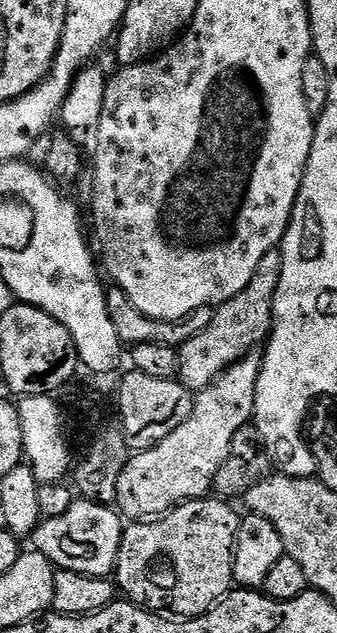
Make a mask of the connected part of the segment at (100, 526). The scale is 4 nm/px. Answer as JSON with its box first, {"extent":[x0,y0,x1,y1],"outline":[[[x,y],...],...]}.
{"extent":[32,498,124,577],"outline":[[[85,498],[75,499],[72,506],[64,514],[56,518],[45,518],[35,529],[32,537],[33,551],[44,554],[53,562],[55,569],[72,570],[85,576],[109,577],[118,567],[118,555],[120,554],[120,542],[124,531],[124,520],[111,505],[97,504]]]}

